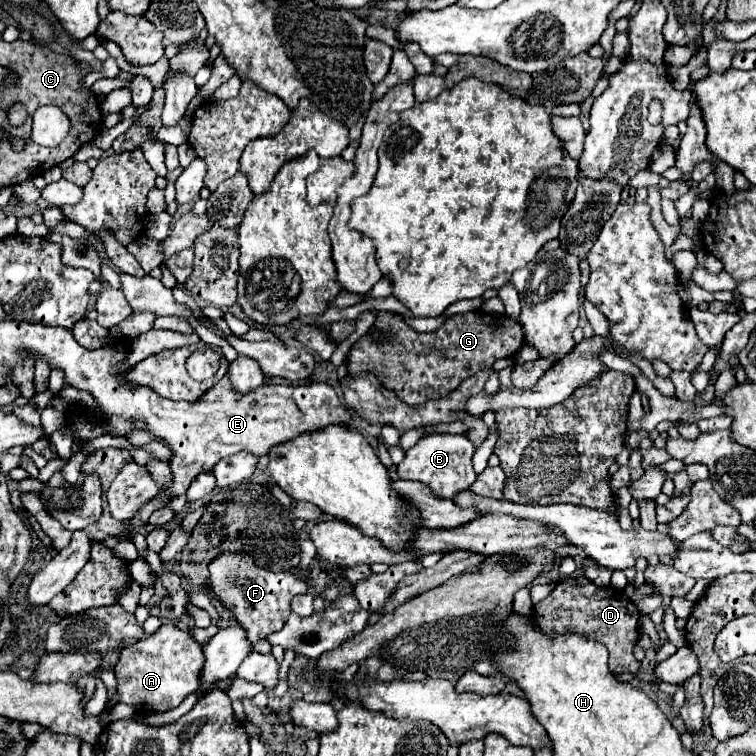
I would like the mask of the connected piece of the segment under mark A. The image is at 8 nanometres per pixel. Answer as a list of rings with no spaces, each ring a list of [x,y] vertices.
[[[164,620],[158,632],[122,650],[114,670],[118,680],[118,700],[130,704],[138,712],[168,712],[198,688],[202,666],[202,646],[192,640],[188,632],[178,630],[174,622]]]

